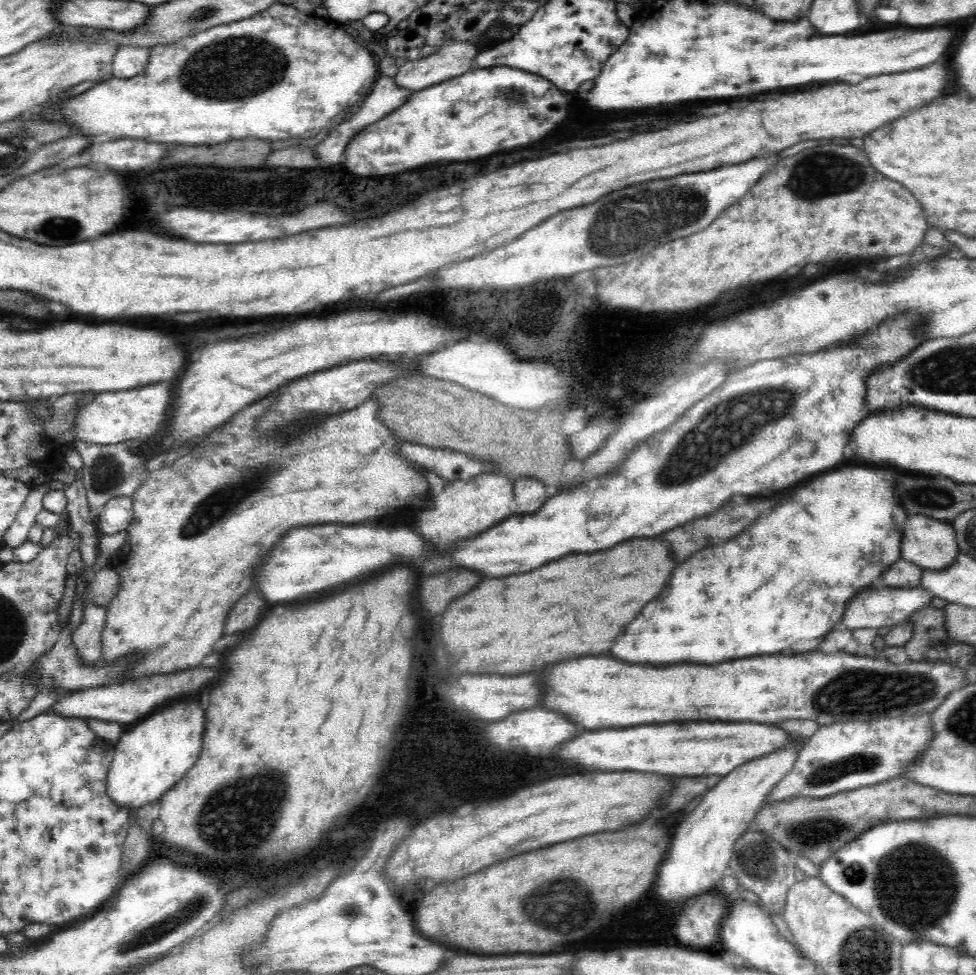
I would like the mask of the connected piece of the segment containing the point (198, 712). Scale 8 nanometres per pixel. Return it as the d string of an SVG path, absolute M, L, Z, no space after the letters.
M178 700L154 712L130 732L121 732L114 742L113 759L106 777L106 794L114 805L126 808L130 814L138 809L154 804L166 792L172 790L184 778L184 774L194 766L202 746L204 709L194 700Z

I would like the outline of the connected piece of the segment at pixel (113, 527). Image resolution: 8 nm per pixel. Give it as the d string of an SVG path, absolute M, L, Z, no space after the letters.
M122 496L110 499L96 518L99 531L104 534L116 535L127 531L134 521L131 497Z

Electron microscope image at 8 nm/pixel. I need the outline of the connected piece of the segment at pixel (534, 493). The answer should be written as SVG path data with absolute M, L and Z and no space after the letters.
M526 476L514 480L514 494L518 513L532 514L547 500L550 492L537 478Z

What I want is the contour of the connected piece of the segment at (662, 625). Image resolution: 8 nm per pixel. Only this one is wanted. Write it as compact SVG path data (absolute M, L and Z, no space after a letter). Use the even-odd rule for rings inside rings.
M854 466L816 478L806 488L778 500L749 530L680 564L666 590L642 608L624 628L624 636L616 638L610 654L622 662L646 666L712 666L748 656L784 653L797 640L820 638L841 620L850 597L862 588L879 584L881 572L900 558L902 526L908 514L892 498L894 478L894 470ZM698 560L708 570L698 570Z

